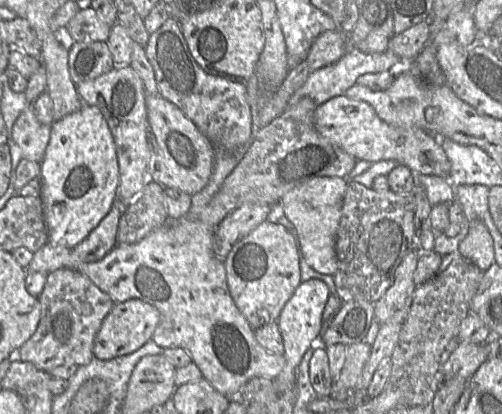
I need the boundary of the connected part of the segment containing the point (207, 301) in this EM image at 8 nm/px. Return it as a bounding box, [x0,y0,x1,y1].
[25,217,285,397]

